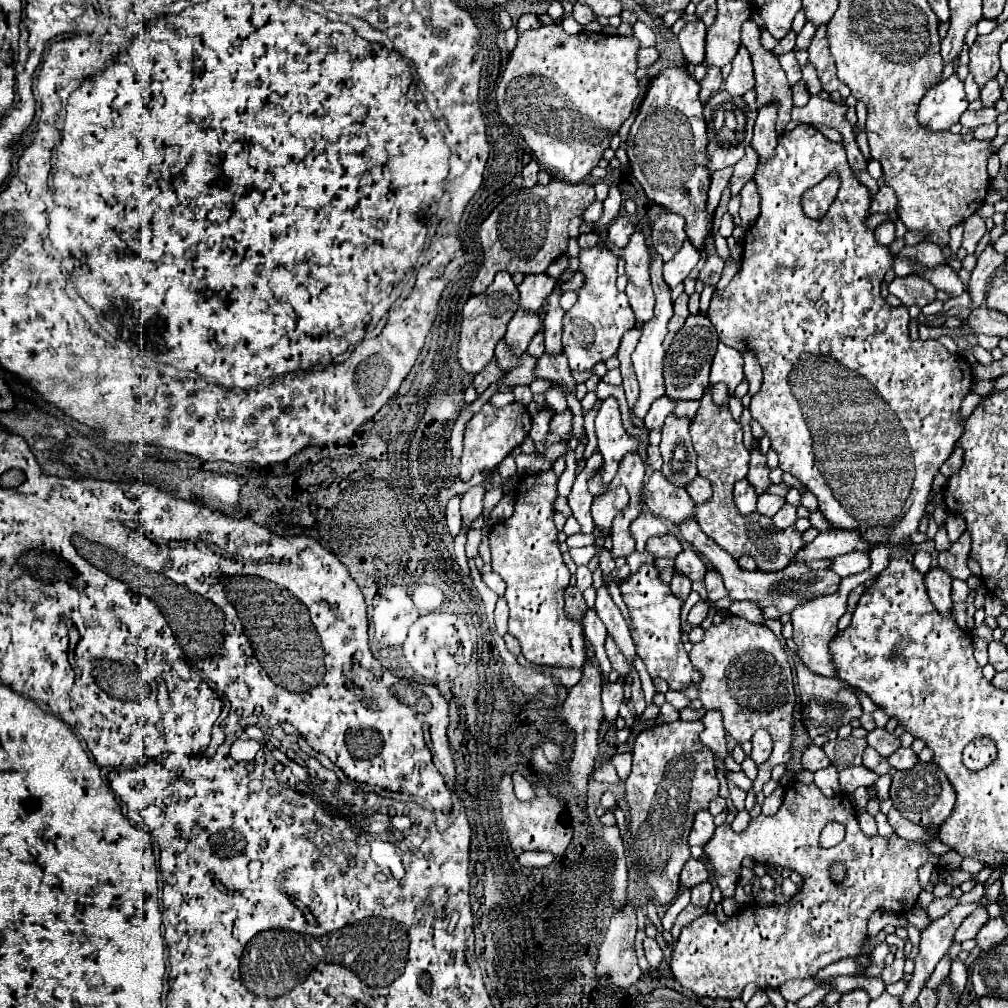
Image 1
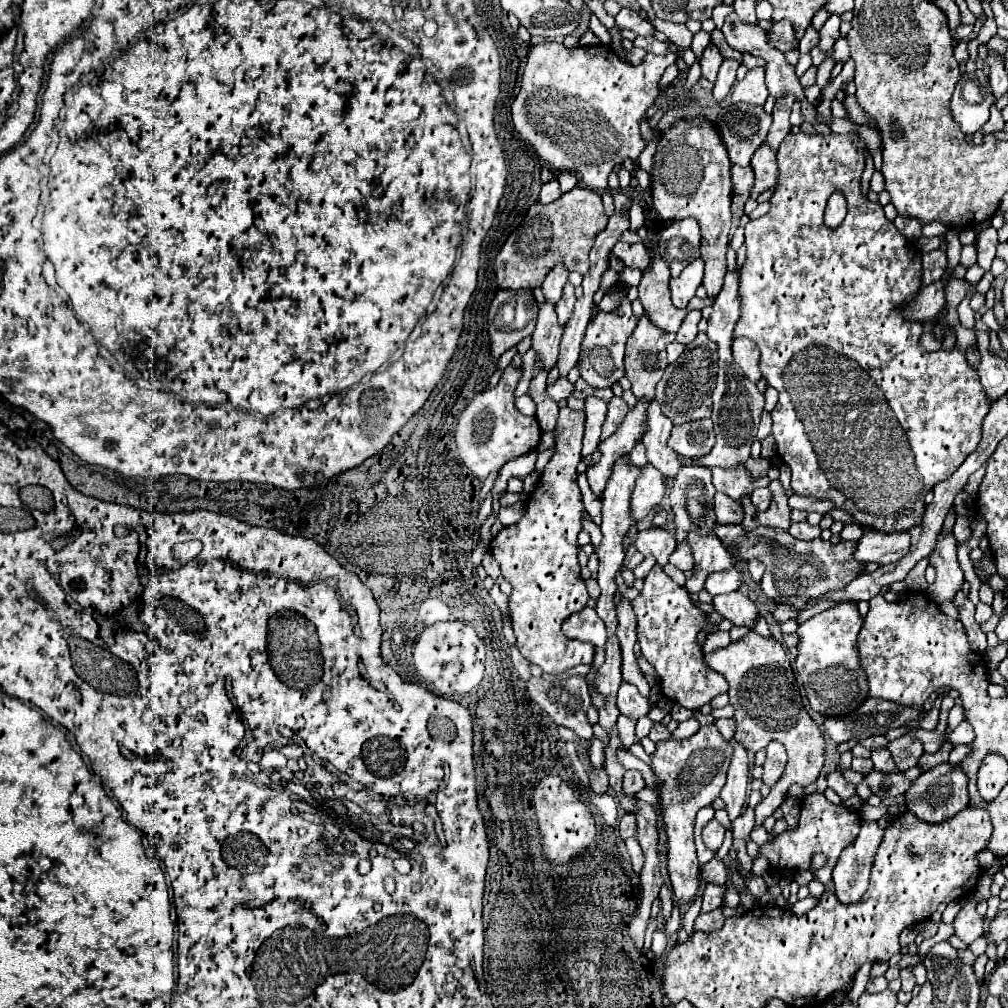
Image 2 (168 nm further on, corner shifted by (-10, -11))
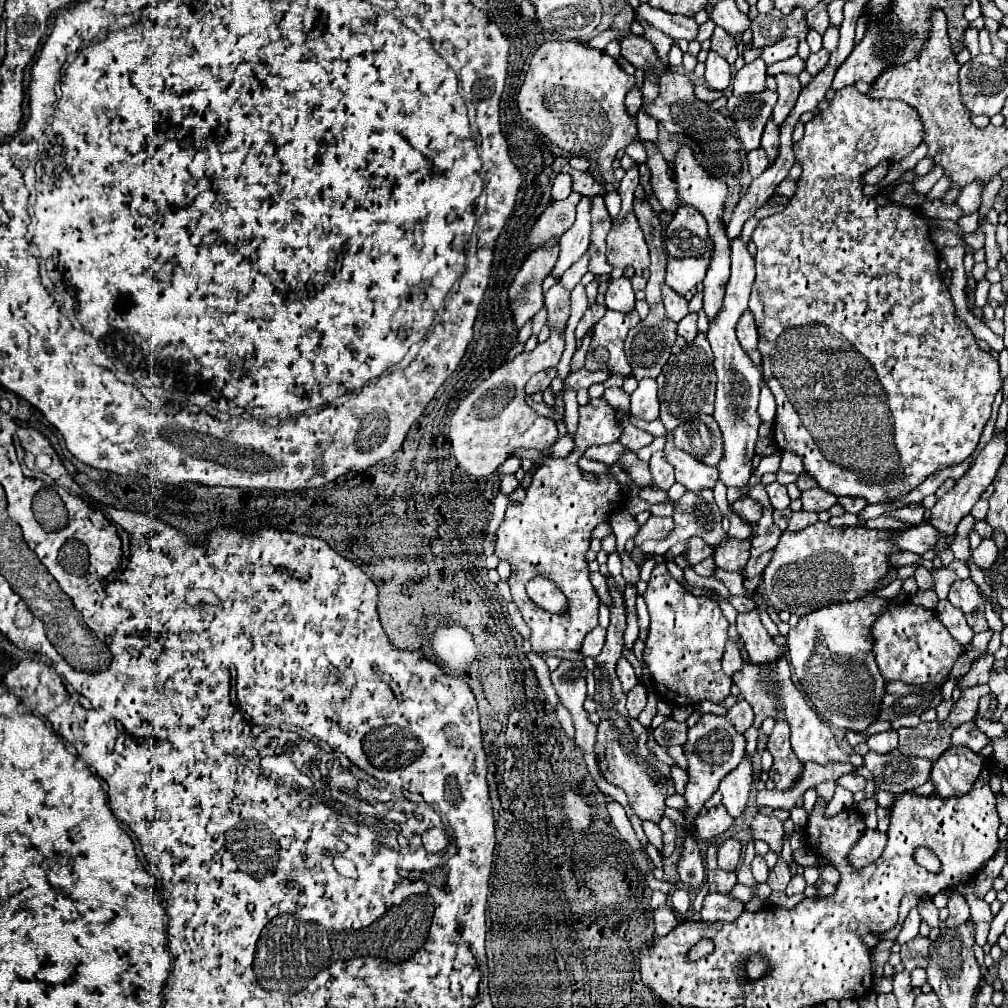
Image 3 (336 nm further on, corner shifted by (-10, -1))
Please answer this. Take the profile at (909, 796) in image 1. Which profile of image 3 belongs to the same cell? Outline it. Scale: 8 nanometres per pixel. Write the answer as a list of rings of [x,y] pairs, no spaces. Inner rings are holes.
[[[952,747],[932,763],[930,781],[942,799],[966,795],[982,769],[982,757],[968,747]]]

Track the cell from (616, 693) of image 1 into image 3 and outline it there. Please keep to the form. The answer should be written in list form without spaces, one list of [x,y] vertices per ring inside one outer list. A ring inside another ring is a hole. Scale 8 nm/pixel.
[[[624,657],[618,661],[616,673],[618,673],[618,679],[620,679],[620,683],[622,683],[624,693],[628,693],[628,691],[634,687],[634,683],[638,681],[638,679],[636,679],[636,673],[634,673],[634,669],[632,669],[632,665],[630,665]]]

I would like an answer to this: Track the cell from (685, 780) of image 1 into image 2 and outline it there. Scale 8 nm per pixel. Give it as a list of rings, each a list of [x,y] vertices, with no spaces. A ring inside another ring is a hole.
[[[714,725],[700,727],[696,735],[684,741],[662,741],[658,743],[656,753],[652,755],[652,769],[654,773],[662,779],[662,787],[656,789],[658,795],[662,797],[662,819],[664,819],[664,829],[668,835],[668,873],[674,889],[674,901],[676,903],[692,903],[694,895],[700,885],[700,863],[696,859],[696,847],[694,847],[694,819],[698,809],[708,807],[718,795],[722,785],[726,783],[726,769],[730,765],[730,743],[720,735],[720,731]]]

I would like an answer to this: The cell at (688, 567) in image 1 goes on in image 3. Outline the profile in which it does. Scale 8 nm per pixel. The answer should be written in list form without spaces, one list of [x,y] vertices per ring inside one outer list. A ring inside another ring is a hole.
[[[770,551],[764,553],[764,555],[760,555],[758,559],[750,557],[748,563],[746,563],[746,567],[744,567],[744,573],[742,573],[742,575],[744,575],[746,579],[752,579],[752,577],[756,577],[756,575],[762,575],[762,571],[764,571],[764,567],[766,567],[768,561],[770,561]]]

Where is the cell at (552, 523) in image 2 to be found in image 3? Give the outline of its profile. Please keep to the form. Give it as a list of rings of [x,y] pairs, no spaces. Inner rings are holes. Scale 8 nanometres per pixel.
[[[590,399],[580,407],[580,425],[574,437],[574,449],[568,457],[548,457],[532,477],[532,485],[526,491],[522,503],[508,505],[506,517],[496,531],[496,555],[512,565],[508,579],[512,601],[520,609],[526,625],[530,627],[530,643],[534,653],[550,651],[580,651],[588,631],[598,625],[598,595],[588,579],[586,551],[590,545],[592,529],[606,521],[608,515],[620,507],[620,485],[610,475],[602,475],[598,481],[584,481],[578,467],[578,457],[590,445],[604,445],[618,441],[622,429],[616,425],[614,407],[606,399]],[[534,577],[548,577],[554,581],[568,599],[566,615],[550,615],[538,607],[526,595],[526,583]]]

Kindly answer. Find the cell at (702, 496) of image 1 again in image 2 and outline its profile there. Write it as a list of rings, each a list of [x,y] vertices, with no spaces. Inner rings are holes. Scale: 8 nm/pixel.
[[[716,493],[714,501],[716,501],[714,511],[716,511],[716,517],[718,517],[720,525],[738,525],[738,523],[742,523],[742,505],[740,505],[740,501],[734,501],[732,497],[726,497],[724,493]]]

